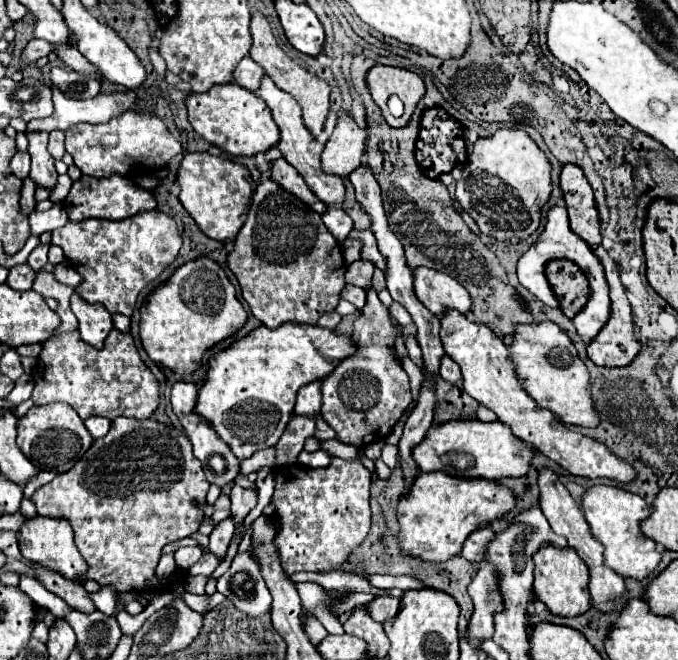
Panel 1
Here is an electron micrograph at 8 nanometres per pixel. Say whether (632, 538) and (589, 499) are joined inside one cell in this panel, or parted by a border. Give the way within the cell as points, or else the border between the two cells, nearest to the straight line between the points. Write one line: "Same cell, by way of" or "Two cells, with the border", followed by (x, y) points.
Same cell, by way of (625, 535)

